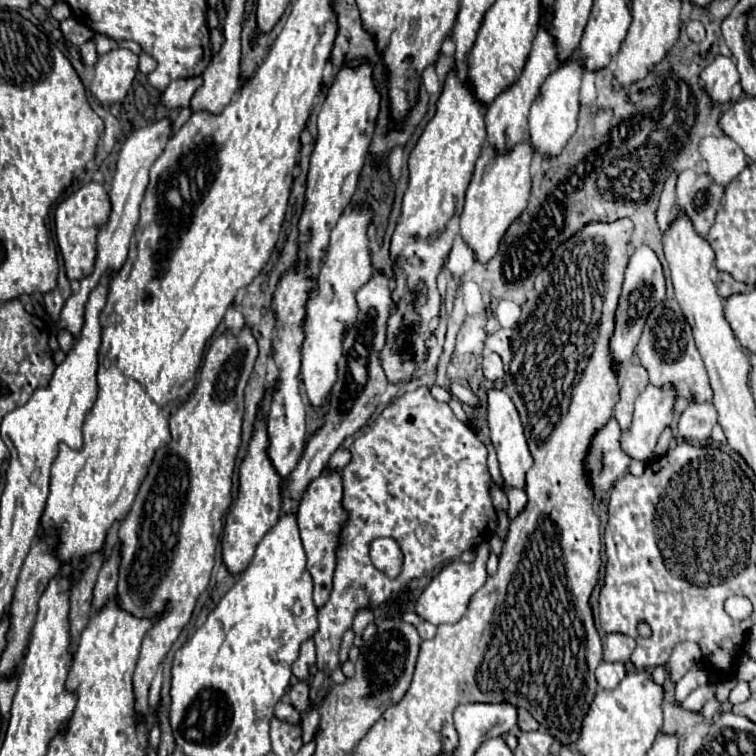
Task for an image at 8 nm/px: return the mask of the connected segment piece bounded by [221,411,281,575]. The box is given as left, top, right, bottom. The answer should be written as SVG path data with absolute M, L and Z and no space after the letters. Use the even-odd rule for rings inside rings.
M259 411L247 457L239 467L239 497L225 519L221 559L231 575L239 575L249 565L255 553L255 545L261 541L267 529L275 525L279 513L281 513L281 477L275 473L267 457L267 429L263 429L263 411Z

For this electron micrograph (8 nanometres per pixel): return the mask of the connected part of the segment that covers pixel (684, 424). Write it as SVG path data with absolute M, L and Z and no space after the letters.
M711 403L689 405L679 417L677 437L691 445L703 445L715 423L717 423L717 413Z

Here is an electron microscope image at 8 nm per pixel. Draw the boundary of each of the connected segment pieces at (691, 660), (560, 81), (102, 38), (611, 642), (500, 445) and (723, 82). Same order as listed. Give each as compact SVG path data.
M679 643L675 645L669 657L669 681L677 683L693 665L701 661L701 649L695 643Z
M567 61L563 69L555 69L545 83L541 85L541 93L535 99L529 115L529 145L535 153L545 159L555 159L561 155L563 147L571 139L577 129L577 113L579 113L579 87L581 87L583 67L581 63Z
M97 35L95 41L97 41L97 53L99 53L99 55L103 55L103 53L107 53L107 51L119 47L119 43L117 43L115 39L107 37L107 35Z
M611 633L607 635L605 639L605 653L603 653L603 659L607 663L613 663L613 661L621 661L621 663L627 663L631 653L635 649L635 641L627 635L621 635L621 633Z
M491 389L489 391L489 405L487 405L489 417L489 435L491 435L491 443L497 451L497 461L499 461L499 471L501 471L501 479L503 479L503 489L509 487L517 487L517 489L525 489L525 471L533 465L533 457L529 453L525 435L523 435L523 425L519 421L519 413L513 405L513 401L507 397L505 391L501 389Z
M717 57L711 65L707 65L701 71L701 79L705 83L703 85L705 93L711 97L711 103L717 107L717 105L725 105L731 99L731 89L739 81L739 73L735 69L733 59Z

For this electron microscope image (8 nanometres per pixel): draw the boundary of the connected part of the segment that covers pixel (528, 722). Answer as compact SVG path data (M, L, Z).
M519 709L519 727L521 731L535 731L539 729L539 723L533 719L533 715L527 709Z

